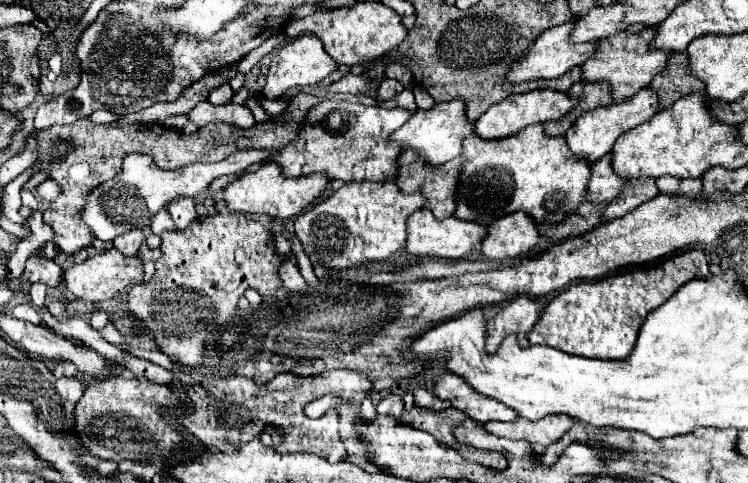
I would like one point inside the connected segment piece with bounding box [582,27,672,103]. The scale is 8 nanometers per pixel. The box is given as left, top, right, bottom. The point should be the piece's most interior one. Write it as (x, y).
(629, 62)

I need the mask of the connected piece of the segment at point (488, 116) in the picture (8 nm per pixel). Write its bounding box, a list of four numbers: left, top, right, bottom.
[474,89,578,139]

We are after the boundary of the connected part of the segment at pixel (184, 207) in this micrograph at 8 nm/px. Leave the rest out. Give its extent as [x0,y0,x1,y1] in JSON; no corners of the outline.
[170,199,196,229]

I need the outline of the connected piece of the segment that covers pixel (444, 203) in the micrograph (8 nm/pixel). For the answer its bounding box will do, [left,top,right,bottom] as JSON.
[396,149,462,219]

